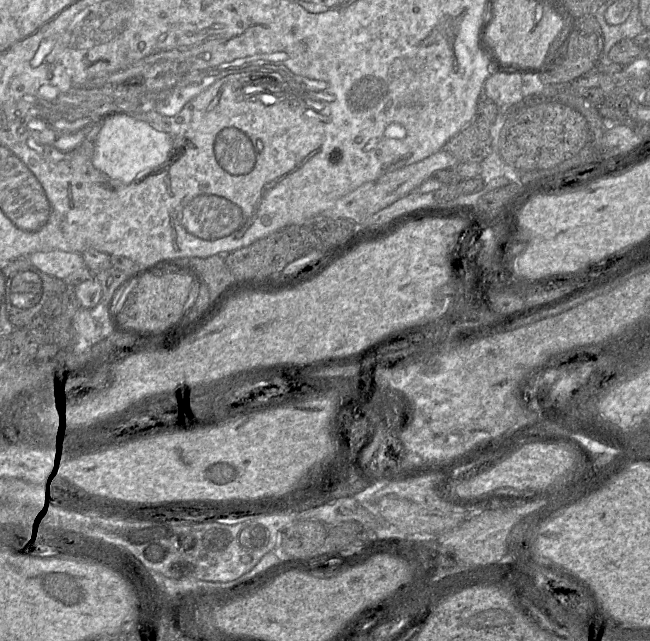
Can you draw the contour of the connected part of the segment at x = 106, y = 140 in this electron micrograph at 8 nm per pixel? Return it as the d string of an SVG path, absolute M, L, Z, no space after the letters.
M110 114L102 121L95 142L94 167L112 179L132 183L144 170L158 168L171 159L172 140L168 133L154 128L149 122L126 114Z

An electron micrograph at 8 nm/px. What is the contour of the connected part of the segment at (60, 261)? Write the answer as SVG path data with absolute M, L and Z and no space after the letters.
M52 250L34 252L28 256L30 263L50 276L64 280L68 275L85 267L81 253Z

